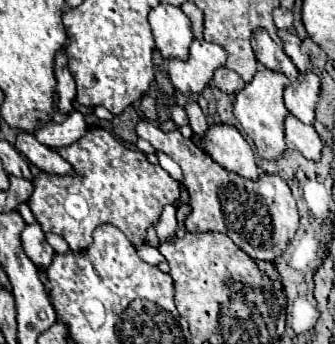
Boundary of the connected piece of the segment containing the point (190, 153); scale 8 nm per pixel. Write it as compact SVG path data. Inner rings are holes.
M138 121L136 133L154 149L170 155L182 167L182 183L188 189L192 205L192 213L184 221L188 231L224 233L256 261L274 261L284 253L298 229L296 201L284 179L278 175L260 175L258 181L250 181L226 171L198 145L194 145L190 139L184 139L178 129L164 133L148 121Z

